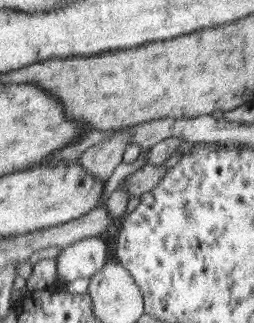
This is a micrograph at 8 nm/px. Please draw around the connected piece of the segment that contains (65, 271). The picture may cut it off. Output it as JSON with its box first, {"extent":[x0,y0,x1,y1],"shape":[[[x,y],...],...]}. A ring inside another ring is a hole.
{"extent":[57,236,108,283],"shape":[[[104,236],[82,239],[68,245],[57,257],[57,277],[66,283],[80,278],[91,278],[98,273],[108,259],[108,247]]]}

